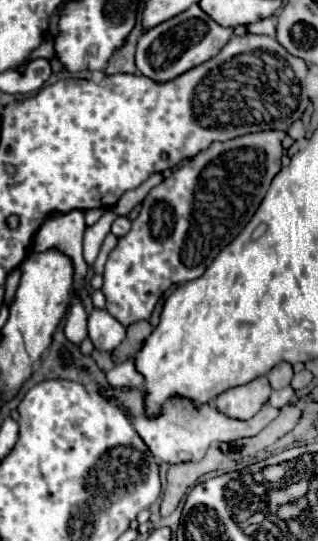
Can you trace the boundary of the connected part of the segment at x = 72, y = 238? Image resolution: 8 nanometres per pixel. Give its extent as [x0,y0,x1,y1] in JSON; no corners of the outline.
[33,210,87,286]

